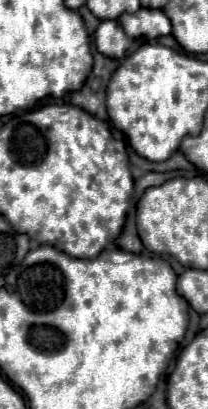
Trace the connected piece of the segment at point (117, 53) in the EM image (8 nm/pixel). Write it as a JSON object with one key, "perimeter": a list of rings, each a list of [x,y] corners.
{"perimeter":[[[103,20],[95,32],[95,46],[103,56],[121,60],[131,46],[131,38],[123,32],[117,20]]]}

